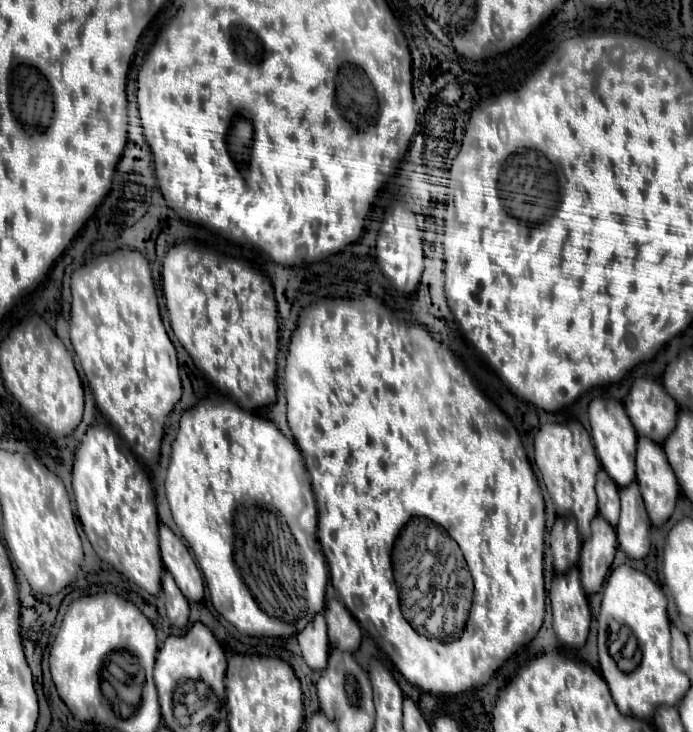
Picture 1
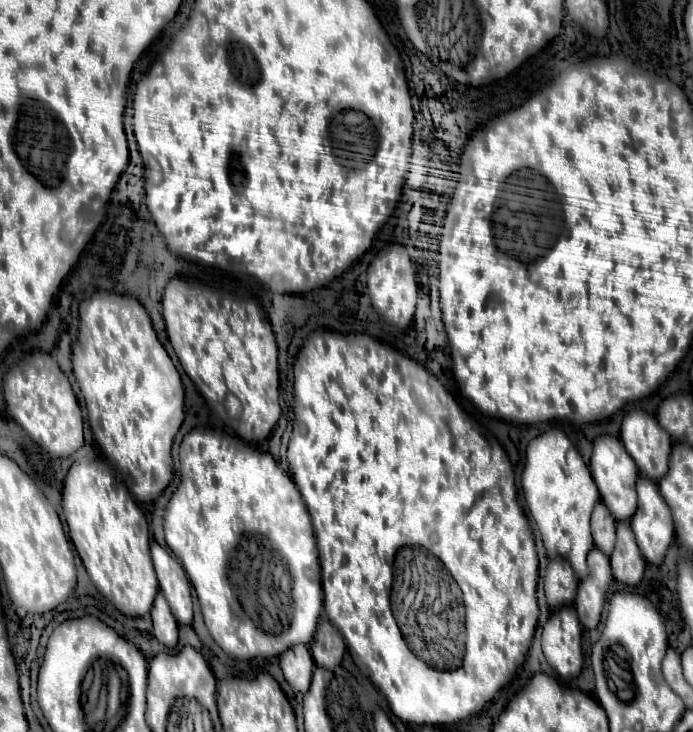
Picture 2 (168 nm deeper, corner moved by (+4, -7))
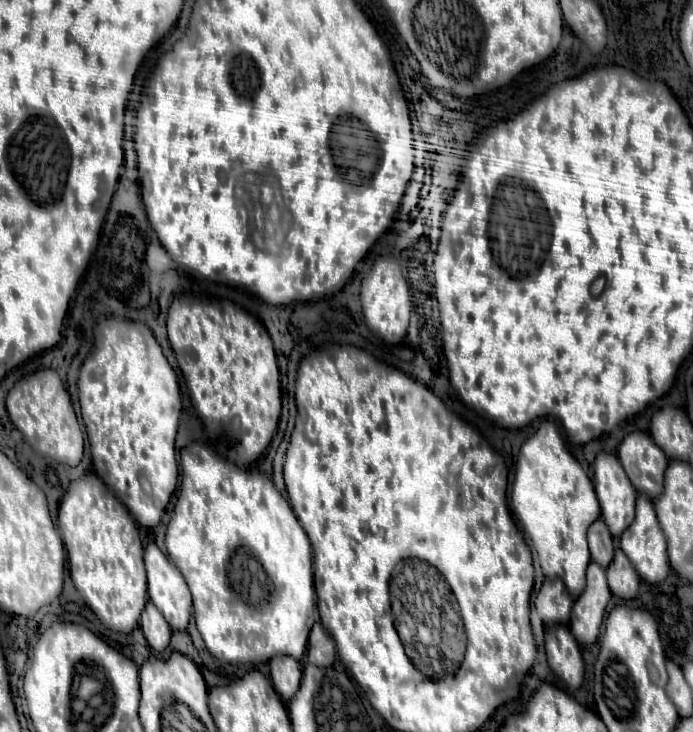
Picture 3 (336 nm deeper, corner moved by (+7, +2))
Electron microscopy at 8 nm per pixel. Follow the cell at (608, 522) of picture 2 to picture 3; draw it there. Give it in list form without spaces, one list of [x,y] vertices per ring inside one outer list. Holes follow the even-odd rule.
[[[601,517],[589,525],[587,541],[589,541],[591,559],[597,561],[601,567],[607,567],[613,559],[615,541],[613,541],[613,535],[609,533],[609,529]]]

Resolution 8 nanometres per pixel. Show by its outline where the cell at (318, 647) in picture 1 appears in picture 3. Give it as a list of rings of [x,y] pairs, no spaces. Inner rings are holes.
[[[279,655],[269,661],[269,671],[275,691],[285,699],[293,699],[297,687],[301,687],[301,663],[289,655]]]

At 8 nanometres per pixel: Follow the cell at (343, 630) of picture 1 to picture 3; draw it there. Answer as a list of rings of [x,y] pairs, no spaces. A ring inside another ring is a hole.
[[[317,621],[309,635],[307,661],[313,665],[319,665],[319,667],[329,667],[329,665],[333,665],[335,655],[337,655],[337,651],[335,651],[335,643],[333,643],[331,635]]]

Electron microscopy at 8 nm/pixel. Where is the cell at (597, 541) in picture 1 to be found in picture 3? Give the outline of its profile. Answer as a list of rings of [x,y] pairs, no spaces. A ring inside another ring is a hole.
[[[591,561],[587,569],[587,585],[583,593],[575,599],[569,621],[569,627],[579,643],[587,645],[597,641],[609,599],[611,591],[607,585],[605,569],[599,563]]]

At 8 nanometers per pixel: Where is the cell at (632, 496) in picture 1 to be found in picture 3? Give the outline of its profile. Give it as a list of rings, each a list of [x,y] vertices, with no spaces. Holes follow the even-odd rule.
[[[621,547],[615,549],[615,557],[607,567],[607,581],[613,595],[619,595],[623,599],[633,599],[639,589],[639,575],[633,571],[633,565],[629,563],[629,557],[621,551]]]

